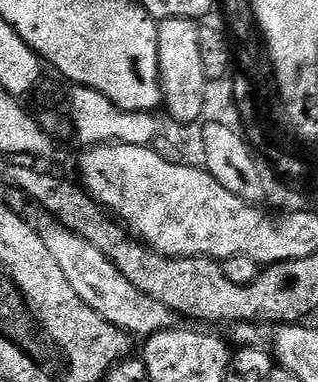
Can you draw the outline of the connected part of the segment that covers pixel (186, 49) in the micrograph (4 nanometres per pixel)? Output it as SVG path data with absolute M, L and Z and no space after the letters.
M164 19L158 23L158 74L162 80L164 111L175 123L197 124L202 119L206 78L200 65L199 24L192 19Z

